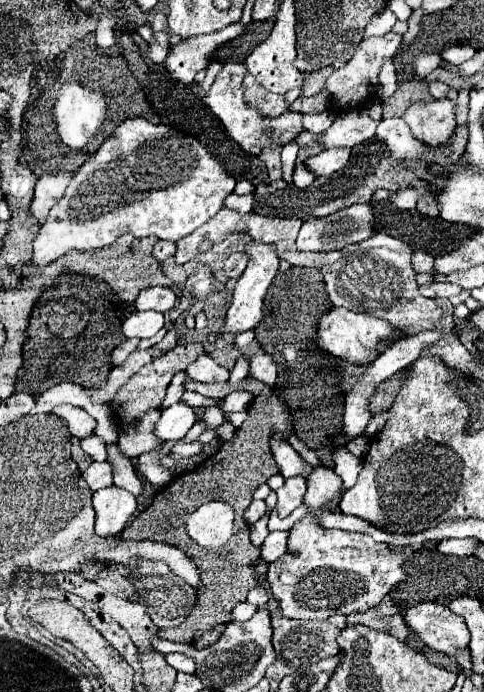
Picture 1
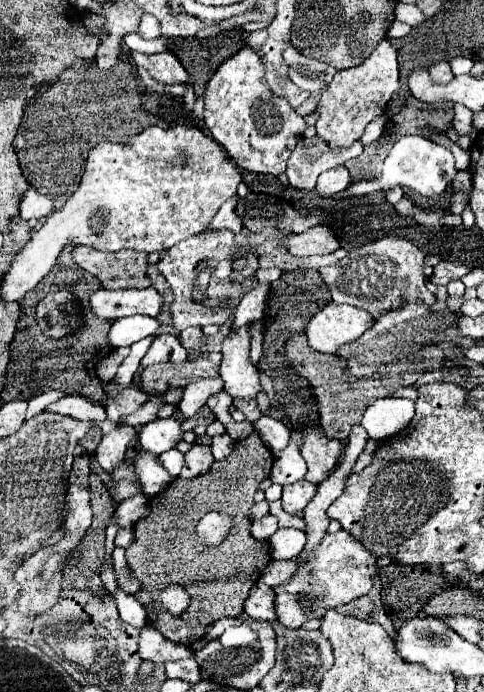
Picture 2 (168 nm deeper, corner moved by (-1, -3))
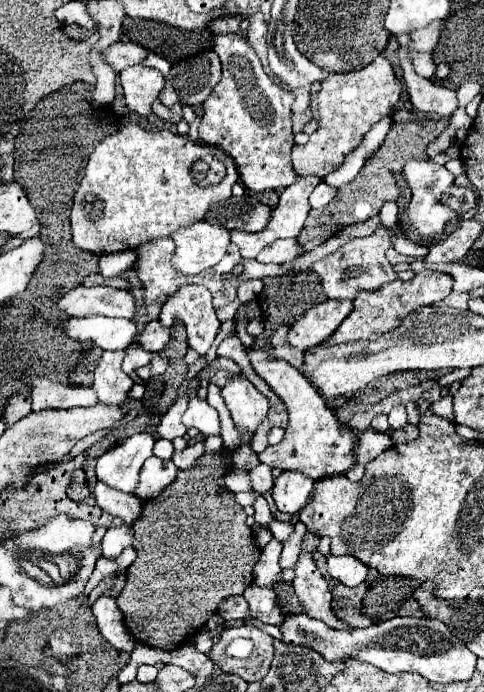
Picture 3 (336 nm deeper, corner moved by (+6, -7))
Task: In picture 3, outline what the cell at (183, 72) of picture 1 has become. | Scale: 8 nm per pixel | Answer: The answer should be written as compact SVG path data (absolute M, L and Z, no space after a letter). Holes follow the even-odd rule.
M117 42L105 52L105 56L107 56L107 62L115 68L115 72L121 72L127 66L141 64L147 58L147 50L133 42L127 42L127 44Z

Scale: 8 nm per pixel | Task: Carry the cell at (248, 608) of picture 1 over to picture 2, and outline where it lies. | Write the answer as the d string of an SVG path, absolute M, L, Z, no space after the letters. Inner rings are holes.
M222 618L206 629L204 637L208 642L218 639L227 628L236 626L236 624L240 624L240 620L238 620L238 618Z

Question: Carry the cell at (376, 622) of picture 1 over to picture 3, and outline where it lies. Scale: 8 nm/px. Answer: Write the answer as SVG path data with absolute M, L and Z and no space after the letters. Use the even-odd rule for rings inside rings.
M315 552L315 562L317 562L317 568L319 572L327 578L329 582L329 590L333 594L333 612L337 614L337 618L349 622L353 628L367 628L367 626L373 626L375 622L363 614L363 608L361 608L361 600L367 592L367 584L359 584L355 588L351 586L345 586L341 584L339 580L333 580L329 574L327 574L327 564L325 564L325 556L321 552Z

